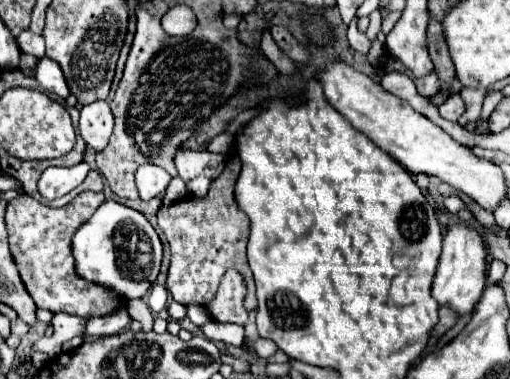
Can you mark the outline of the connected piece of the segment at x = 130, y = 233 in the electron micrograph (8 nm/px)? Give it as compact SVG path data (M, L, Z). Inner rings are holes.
M105 201L93 217L77 229L73 237L73 257L77 273L93 283L115 289L125 299L143 297L157 279L163 245L153 226L142 213L117 201Z

